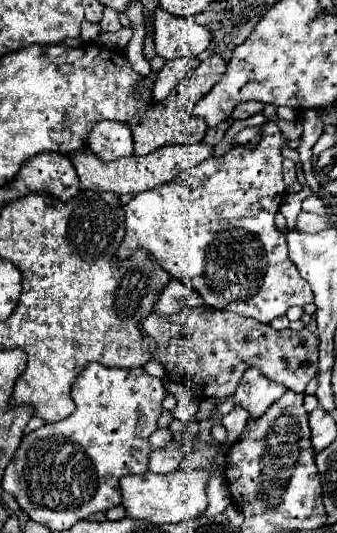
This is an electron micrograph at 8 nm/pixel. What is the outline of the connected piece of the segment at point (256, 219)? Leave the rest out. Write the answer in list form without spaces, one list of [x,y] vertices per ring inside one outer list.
[[[267,122],[263,124],[263,138],[253,150],[237,146],[221,158],[211,156],[195,168],[185,170],[169,184],[161,184],[133,196],[133,200],[123,208],[125,238],[115,252],[117,258],[129,258],[135,250],[143,248],[163,270],[195,290],[207,306],[249,316],[265,324],[283,316],[289,306],[305,306],[313,302],[311,286],[301,278],[297,266],[289,260],[285,234],[275,226],[275,214],[285,200],[281,146],[283,136],[279,126],[275,122]]]

